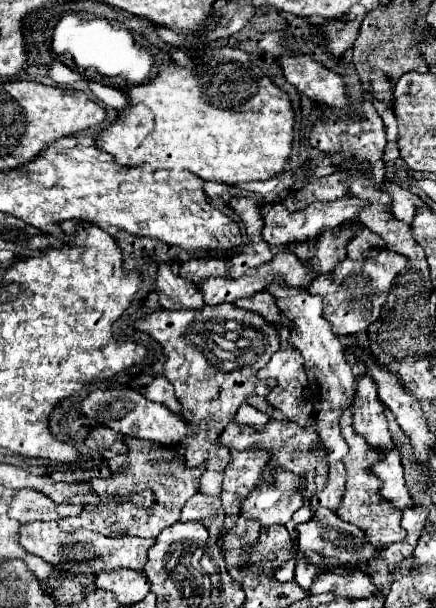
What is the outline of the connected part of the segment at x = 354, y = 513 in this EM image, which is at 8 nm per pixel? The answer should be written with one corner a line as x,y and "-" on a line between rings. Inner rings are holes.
354,406
346,408
344,414
340,416
340,428
342,428
342,436
346,440
346,444
350,446
350,452
346,454
346,458
342,460
344,466
346,466
346,490
344,490
344,496
342,496
342,504
340,508
336,510
338,518
342,518
344,522
350,522
354,526
358,526
360,530
366,532
368,540
372,544
380,544
380,546
388,546
392,542
400,542
404,540
406,532
404,528
400,526
400,520
402,520
402,510
396,508
390,500
384,500
380,496
380,488
382,488
382,482
378,480
378,476
374,476
372,472
372,464
384,460
386,452
382,450
376,450
372,448
360,434
354,432
354,426
352,426
352,414
354,414

